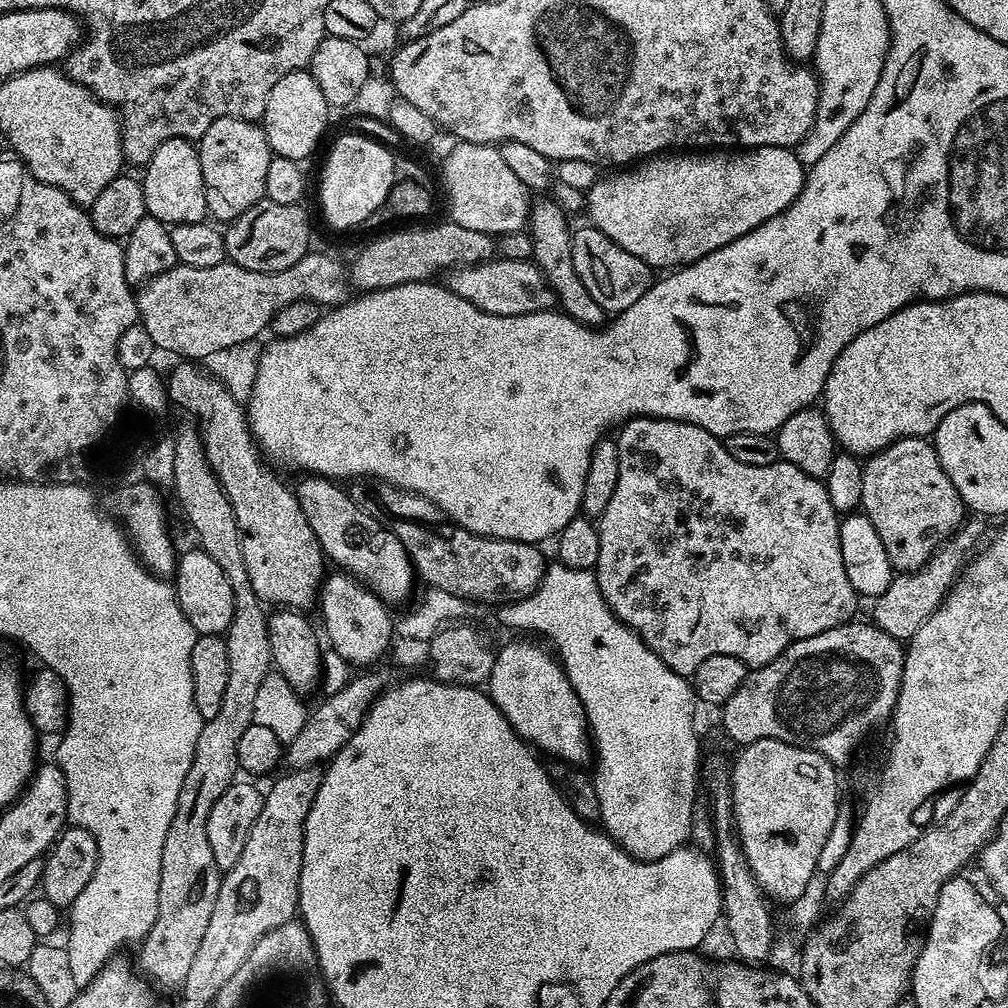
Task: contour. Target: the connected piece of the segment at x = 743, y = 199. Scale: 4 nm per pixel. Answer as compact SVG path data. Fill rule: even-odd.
M762 146L761 148L750 148L747 150L724 150L720 156L708 156L712 154L657 154L643 162L637 163L631 170L616 170L613 176L601 175L593 188L589 188L586 193L586 216L589 216L591 227L602 230L606 238L618 242L622 250L630 250L634 258L642 258L649 268L653 270L675 270L683 265L692 264L698 258L742 238L750 230L762 226L775 216L782 216L784 211L792 205L800 196L800 191L804 188L804 177L806 175L805 165L800 163L795 151L790 148L779 148L778 146Z

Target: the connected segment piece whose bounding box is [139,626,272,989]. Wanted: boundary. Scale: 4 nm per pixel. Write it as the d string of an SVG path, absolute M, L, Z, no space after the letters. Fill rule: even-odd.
M233 626L228 629L224 641L230 664L230 674L226 674L226 694L222 694L218 714L203 721L198 734L192 765L182 782L176 813L162 846L156 921L139 945L139 971L149 981L157 980L173 989L183 985L186 974L190 974L190 962L194 962L194 954L198 952L202 934L206 932L222 879L221 869L216 867L210 850L210 838L206 838L206 822L214 802L218 802L218 798L222 798L224 791L237 779L238 738L242 736L242 730L252 723L254 694L272 664L267 627Z

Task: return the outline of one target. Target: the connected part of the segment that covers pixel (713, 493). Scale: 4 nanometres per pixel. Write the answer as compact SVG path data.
M634 416L619 425L619 432L620 436L615 437L618 446L618 482L614 486L614 494L610 497L606 510L598 517L600 533L598 534L598 562L594 569L594 575L596 575L594 588L595 591L602 594L602 598L610 606L612 613L626 627L633 628L640 635L645 646L650 650L654 650L654 654L658 654L658 658L662 658L662 662L666 662L666 666L670 666L670 670L674 670L679 676L690 678L696 673L698 666L702 666L702 662L706 662L706 658L710 658L710 654L730 654L730 658L738 658L742 663L748 665L749 669L761 668L763 664L768 664L774 658L781 656L794 642L798 642L802 638L810 638L814 634L822 634L826 630L834 630L838 626L849 623L855 617L852 615L856 612L858 597L854 586L850 586L850 578L846 578L846 566L842 562L842 546L840 545L841 517L836 513L834 506L830 502L830 494L826 490L823 479L806 474L802 470L798 470L798 466L794 466L782 459L777 459L776 464L747 464L746 461L731 456L724 449L725 441L721 437L710 434L706 430L702 430L702 426L690 422L662 420L659 416Z

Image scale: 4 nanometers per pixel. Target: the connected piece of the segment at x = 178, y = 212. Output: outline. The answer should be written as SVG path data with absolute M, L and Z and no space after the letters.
M175 136L162 142L162 146L158 146L158 150L154 150L154 154L148 159L143 172L142 183L147 215L169 226L205 223L208 216L206 190L202 182L200 154L193 141Z

